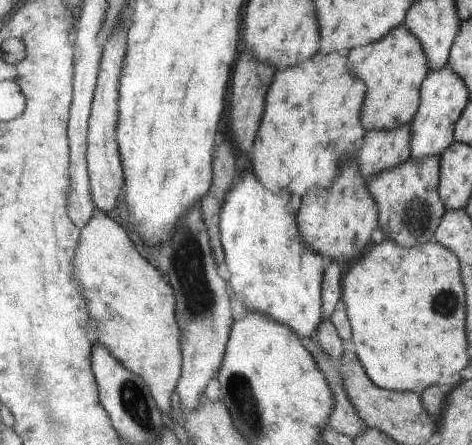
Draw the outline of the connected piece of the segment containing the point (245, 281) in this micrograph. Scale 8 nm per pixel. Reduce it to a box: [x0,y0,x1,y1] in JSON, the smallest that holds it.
[220,170,328,339]

